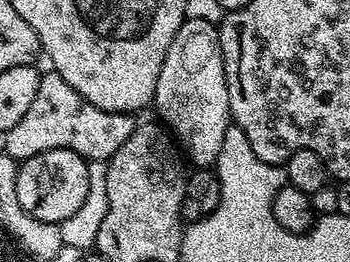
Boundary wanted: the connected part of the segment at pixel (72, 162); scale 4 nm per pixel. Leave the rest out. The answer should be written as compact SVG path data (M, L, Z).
M51 149L19 162L16 170L16 198L34 219L59 226L70 219L87 199L89 162L69 149Z

